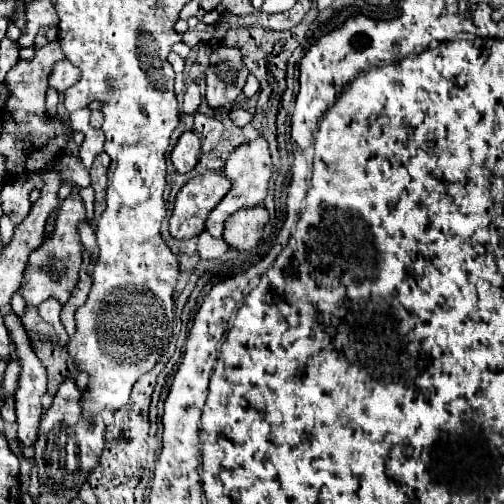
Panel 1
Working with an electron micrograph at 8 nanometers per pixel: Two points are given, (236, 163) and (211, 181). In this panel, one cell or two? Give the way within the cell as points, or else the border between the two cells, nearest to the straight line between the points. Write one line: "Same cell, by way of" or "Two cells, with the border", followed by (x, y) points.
Two cells, with the border (204, 231), (209, 214), (231, 189), (231, 181), (223, 174), (223, 171)

